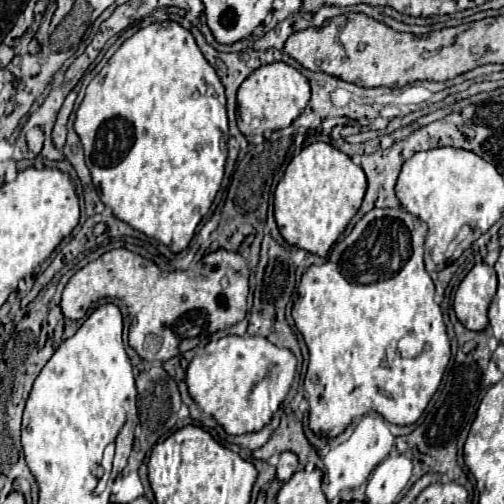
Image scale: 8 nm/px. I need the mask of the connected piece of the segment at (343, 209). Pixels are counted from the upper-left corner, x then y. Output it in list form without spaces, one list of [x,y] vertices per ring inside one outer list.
[[[326,142],[308,144],[288,164],[274,194],[274,216],[284,240],[306,252],[326,256],[358,212],[366,192],[364,170]]]

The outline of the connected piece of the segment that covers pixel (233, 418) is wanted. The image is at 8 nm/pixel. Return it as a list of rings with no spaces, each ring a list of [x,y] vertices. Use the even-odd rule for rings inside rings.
[[[224,336],[210,342],[204,354],[194,356],[186,370],[186,384],[194,402],[210,416],[214,416],[228,434],[246,434],[262,430],[284,402],[296,374],[296,356],[288,348],[278,348],[262,336]]]

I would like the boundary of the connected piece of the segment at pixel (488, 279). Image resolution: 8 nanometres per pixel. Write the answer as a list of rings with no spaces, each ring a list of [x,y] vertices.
[[[486,262],[476,264],[454,296],[454,312],[458,320],[472,332],[488,326],[488,306],[496,294],[496,272]]]

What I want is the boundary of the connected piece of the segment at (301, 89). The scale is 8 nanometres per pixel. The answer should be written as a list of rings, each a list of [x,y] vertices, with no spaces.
[[[272,62],[254,70],[238,88],[238,128],[244,136],[264,134],[266,130],[278,130],[292,124],[302,114],[310,100],[308,78],[286,62]]]

